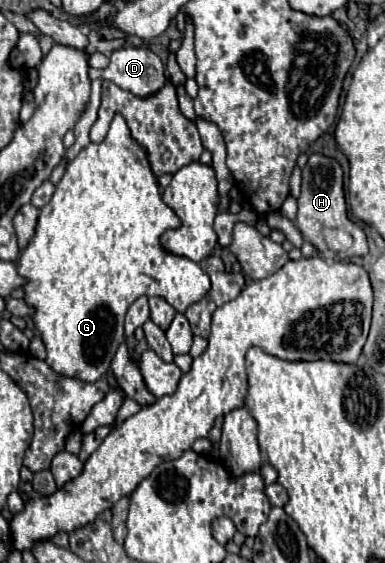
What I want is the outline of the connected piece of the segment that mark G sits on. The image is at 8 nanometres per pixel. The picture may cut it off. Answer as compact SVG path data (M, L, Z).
M117 113L107 137L101 143L81 149L67 167L51 201L41 209L35 237L23 249L19 261L19 275L27 279L25 301L35 307L33 319L41 331L47 347L47 363L53 371L87 383L101 379L109 371L117 347L125 341L125 311L141 295L163 297L179 313L185 313L189 305L207 295L211 283L205 271L195 261L161 247L161 235L177 227L181 227L181 219L165 205L147 151L131 137L123 115Z

